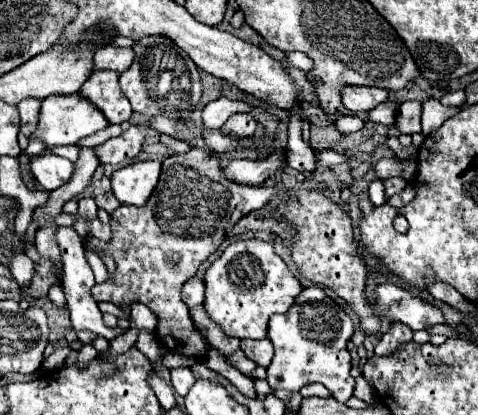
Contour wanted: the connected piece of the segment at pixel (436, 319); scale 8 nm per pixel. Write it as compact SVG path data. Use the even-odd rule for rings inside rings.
M380 284L374 292L374 308L380 318L386 318L390 322L402 322L412 330L424 330L426 326L444 322L444 316L438 308L394 284Z

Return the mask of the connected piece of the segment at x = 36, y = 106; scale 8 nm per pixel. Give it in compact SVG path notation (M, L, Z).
M22 100L18 104L18 112L20 112L20 132L30 136L32 130L38 124L38 112L40 112L40 100Z

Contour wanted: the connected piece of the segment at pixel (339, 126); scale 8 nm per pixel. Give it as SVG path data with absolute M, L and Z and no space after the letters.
M340 116L334 121L334 126L340 133L349 134L361 129L361 119L357 116Z

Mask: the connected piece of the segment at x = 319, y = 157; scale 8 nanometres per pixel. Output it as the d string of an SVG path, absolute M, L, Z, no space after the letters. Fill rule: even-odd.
M322 150L322 152L316 152L316 166L326 166L326 168L330 168L330 166L336 166L336 164L340 164L340 162L344 162L346 158L342 156L342 154L336 154L336 152L332 152L332 150Z

